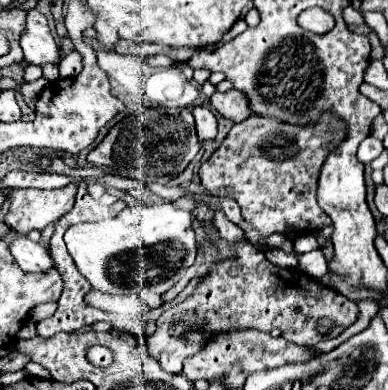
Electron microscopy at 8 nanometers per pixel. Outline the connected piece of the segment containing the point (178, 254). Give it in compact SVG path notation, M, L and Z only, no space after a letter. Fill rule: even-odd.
M172 203L126 207L114 219L72 225L64 239L68 253L92 287L112 295L140 295L152 287L170 291L194 265L198 251L192 213L178 209Z

